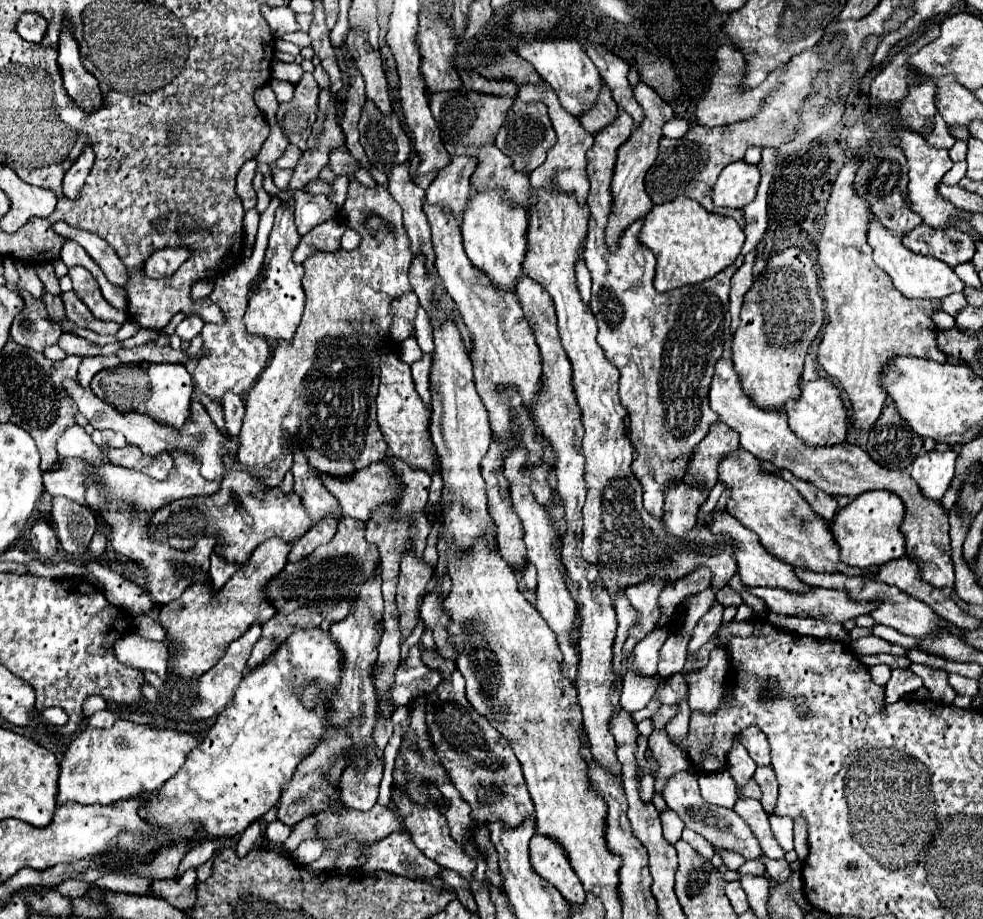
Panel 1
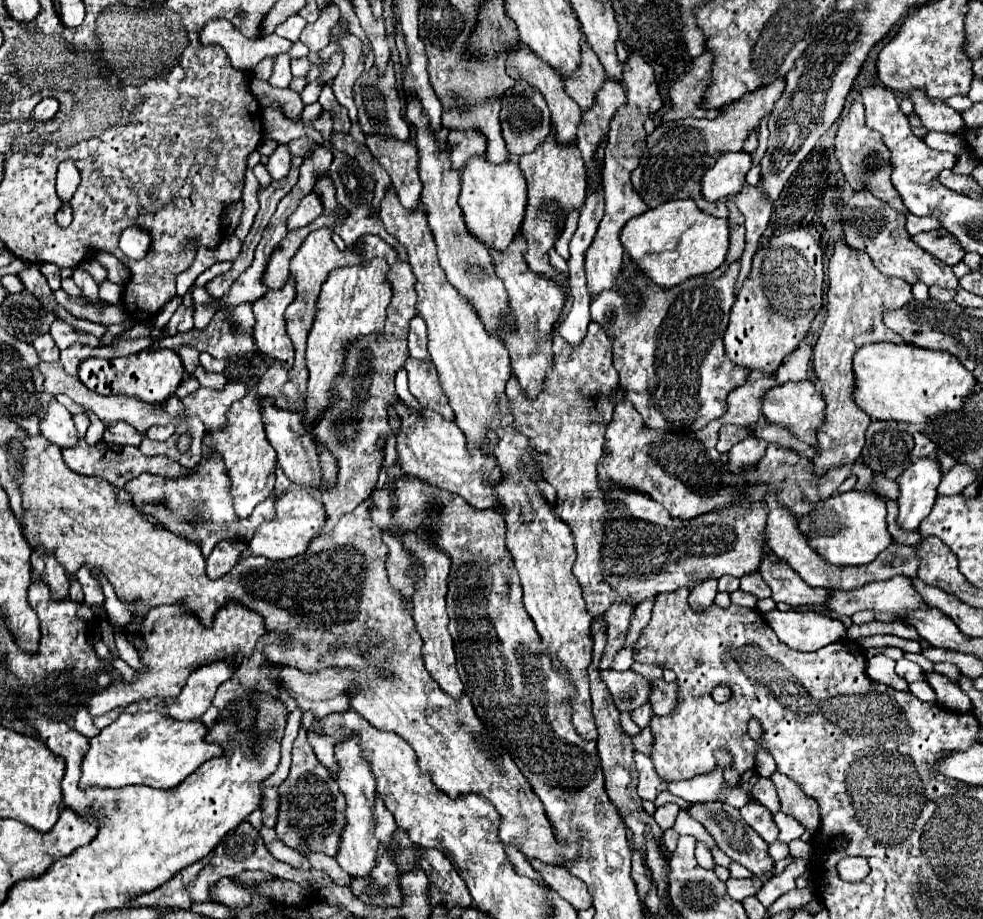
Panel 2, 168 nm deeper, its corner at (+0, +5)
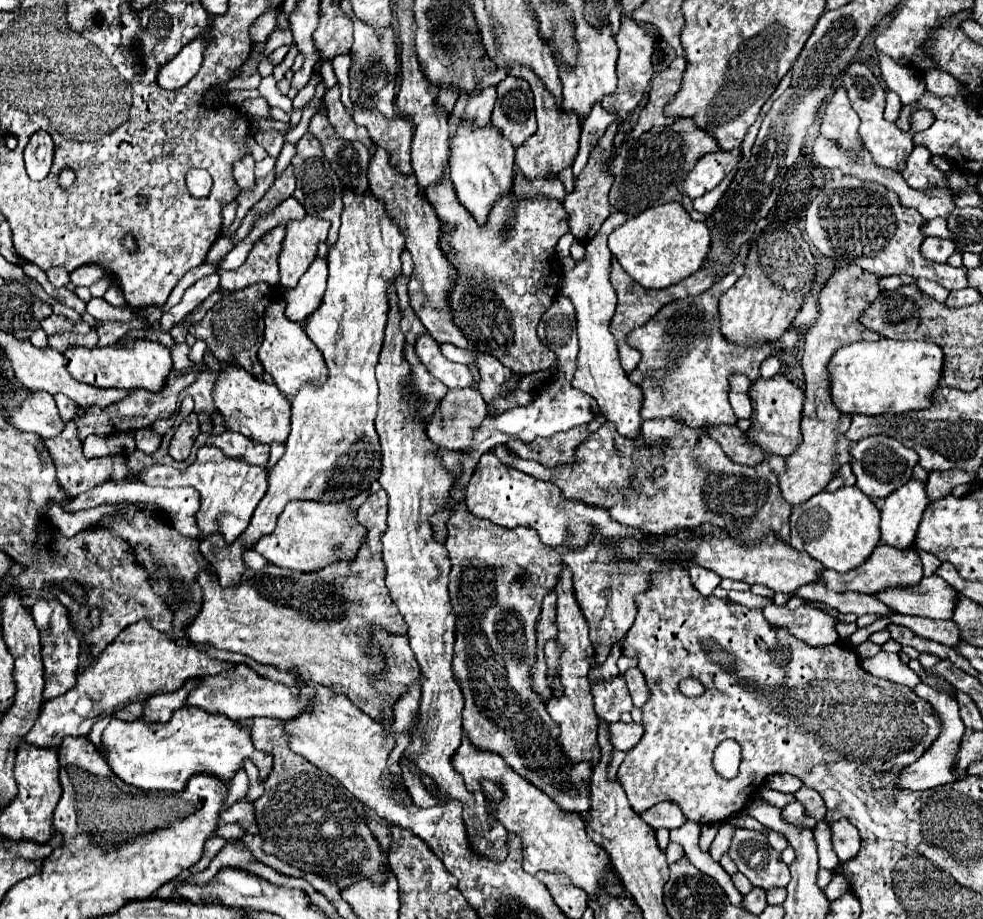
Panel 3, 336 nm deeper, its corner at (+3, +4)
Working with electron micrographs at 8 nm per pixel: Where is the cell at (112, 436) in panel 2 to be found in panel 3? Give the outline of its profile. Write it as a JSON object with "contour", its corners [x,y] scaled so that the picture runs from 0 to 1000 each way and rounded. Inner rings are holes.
{"contour":[[[152,467],[139,469],[139,486],[145,489],[148,493],[158,493],[162,489],[164,480],[166,480],[166,473],[162,473],[158,469],[152,469]]]}

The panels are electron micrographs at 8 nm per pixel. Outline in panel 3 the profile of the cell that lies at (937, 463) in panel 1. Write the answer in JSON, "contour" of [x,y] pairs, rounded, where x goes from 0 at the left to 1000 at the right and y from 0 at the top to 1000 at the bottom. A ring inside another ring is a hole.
{"contour":[[[933,521],[921,526],[896,550],[896,587],[910,597],[925,597],[931,589],[937,560],[943,552],[941,528]]]}

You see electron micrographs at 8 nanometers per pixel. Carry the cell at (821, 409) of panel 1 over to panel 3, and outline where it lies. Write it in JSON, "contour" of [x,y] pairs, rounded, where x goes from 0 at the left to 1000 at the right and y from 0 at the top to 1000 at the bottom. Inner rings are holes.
{"contour":[[[790,406],[784,412],[772,410],[764,423],[764,441],[766,441],[766,452],[764,452],[764,465],[760,467],[760,476],[776,489],[780,495],[792,495],[792,497],[803,497],[811,484],[815,482],[815,445],[817,445],[817,425],[805,417],[799,408]]]}

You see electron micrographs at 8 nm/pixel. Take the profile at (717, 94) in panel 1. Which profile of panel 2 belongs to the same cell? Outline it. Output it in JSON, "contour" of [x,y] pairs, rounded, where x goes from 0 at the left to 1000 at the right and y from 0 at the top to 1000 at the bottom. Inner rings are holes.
{"contour":[[[718,54],[714,61],[706,63],[702,78],[698,78],[682,96],[684,120],[673,124],[673,131],[692,131],[692,128],[728,128],[732,120],[718,120],[716,102],[724,91],[724,67],[726,59]]]}

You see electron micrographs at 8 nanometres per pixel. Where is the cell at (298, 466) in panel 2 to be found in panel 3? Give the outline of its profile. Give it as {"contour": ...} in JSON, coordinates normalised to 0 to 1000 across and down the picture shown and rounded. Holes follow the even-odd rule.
{"contour":[[[231,397],[223,406],[217,423],[217,439],[227,452],[227,462],[231,469],[241,469],[263,482],[290,482],[294,473],[296,439],[284,428],[280,419],[274,419],[268,412],[259,412],[243,397]]]}

